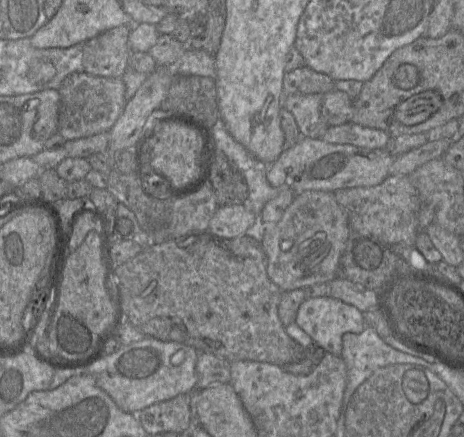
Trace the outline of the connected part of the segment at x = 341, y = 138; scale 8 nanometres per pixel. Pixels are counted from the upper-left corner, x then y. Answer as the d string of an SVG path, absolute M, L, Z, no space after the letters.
M348 122L328 127L321 139L332 144L351 144L365 149L382 149L386 147L390 138L390 135L383 130Z

